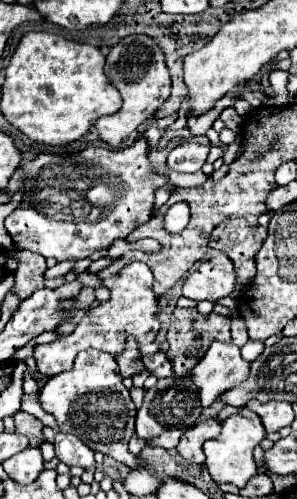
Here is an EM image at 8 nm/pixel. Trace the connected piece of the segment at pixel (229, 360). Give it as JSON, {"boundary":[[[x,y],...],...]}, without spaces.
{"boundary":[[[213,341],[205,353],[205,357],[201,359],[201,363],[195,365],[191,379],[195,379],[195,385],[199,387],[199,399],[203,407],[209,407],[221,393],[237,387],[239,383],[243,383],[249,375],[249,363],[241,357],[241,349],[233,343],[219,343]]]}

